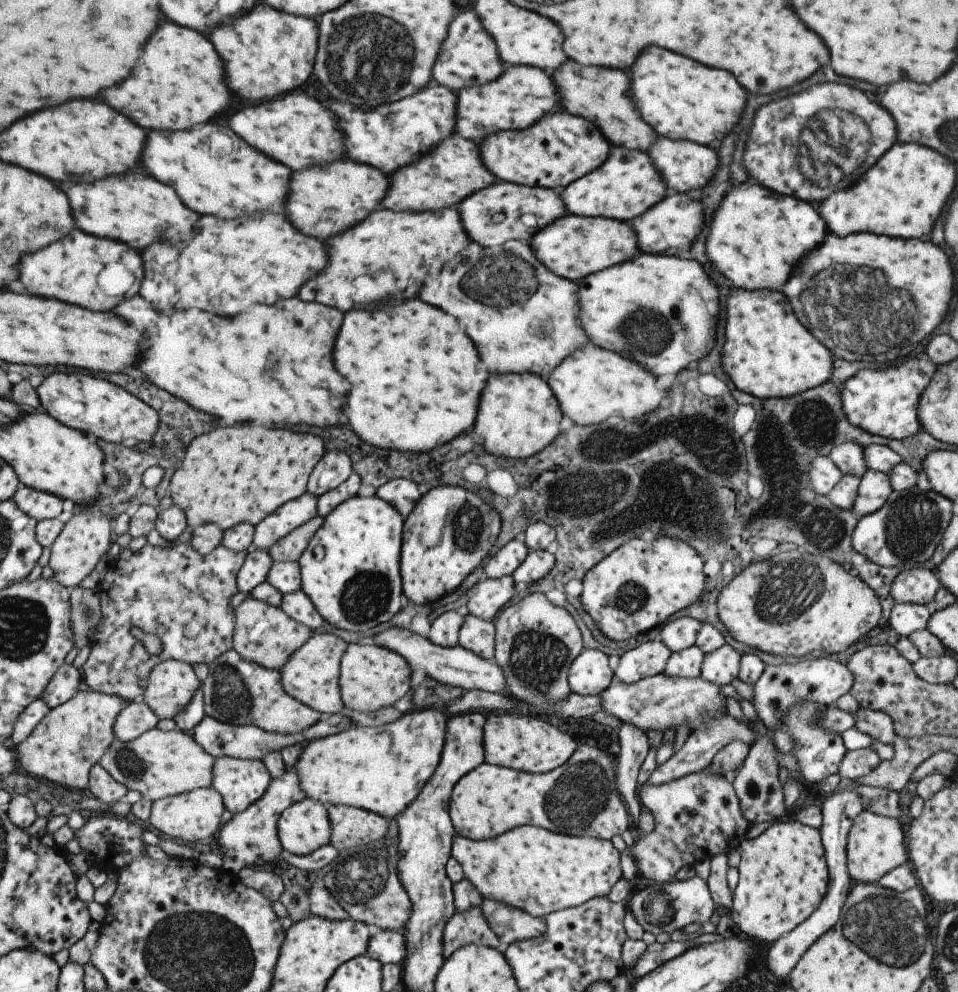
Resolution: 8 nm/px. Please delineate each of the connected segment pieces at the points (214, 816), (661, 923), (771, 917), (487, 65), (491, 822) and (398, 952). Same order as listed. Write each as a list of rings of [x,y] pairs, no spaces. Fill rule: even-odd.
[[[211,787],[154,800],[151,803],[148,820],[150,827],[161,837],[175,838],[178,842],[192,842],[197,846],[199,840],[213,836],[219,830],[219,816],[223,814],[224,804],[221,795]]]
[[[693,877],[689,880],[678,881],[674,878],[672,881],[653,884],[647,884],[645,888],[637,890],[628,897],[624,904],[625,910],[628,910],[633,918],[642,926],[645,933],[651,933],[656,936],[657,933],[667,933],[668,935],[675,930],[682,930],[689,924],[702,924],[708,922],[711,913],[715,912],[719,916],[719,922],[715,926],[713,934],[726,937],[727,922],[724,914],[716,911],[717,905],[710,897],[706,881],[699,877]]]
[[[799,821],[775,822],[754,839],[743,839],[738,845],[740,854],[738,883],[732,892],[729,908],[731,922],[748,937],[773,942],[782,934],[803,922],[822,901],[828,881],[828,870],[818,829]]]
[[[471,9],[460,10],[447,29],[448,37],[440,49],[441,56],[432,68],[434,84],[456,93],[467,87],[480,87],[495,80],[504,70],[494,38],[483,28],[482,22]]]
[[[579,744],[561,766],[546,773],[526,773],[485,762],[481,763],[462,776],[453,786],[448,813],[455,836],[459,835],[472,841],[496,837],[521,824],[531,824],[531,826],[541,827],[554,833],[609,841],[611,836],[631,829],[629,814],[621,801],[622,798],[616,791],[615,773],[611,767],[611,760],[605,756],[604,750],[587,744]]]
[[[372,930],[367,941],[366,954],[381,965],[399,964],[406,953],[405,945],[401,932]]]

